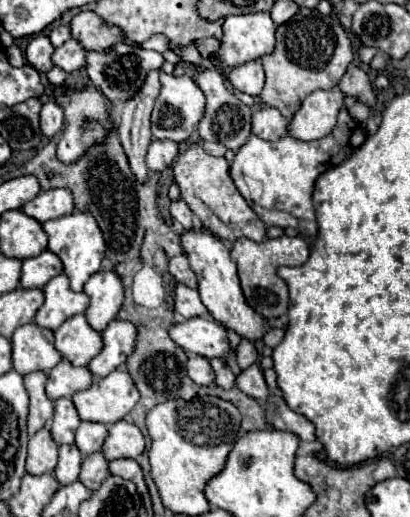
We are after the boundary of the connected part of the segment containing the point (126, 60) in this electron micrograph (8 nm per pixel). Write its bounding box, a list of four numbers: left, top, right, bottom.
[86,44,164,100]

